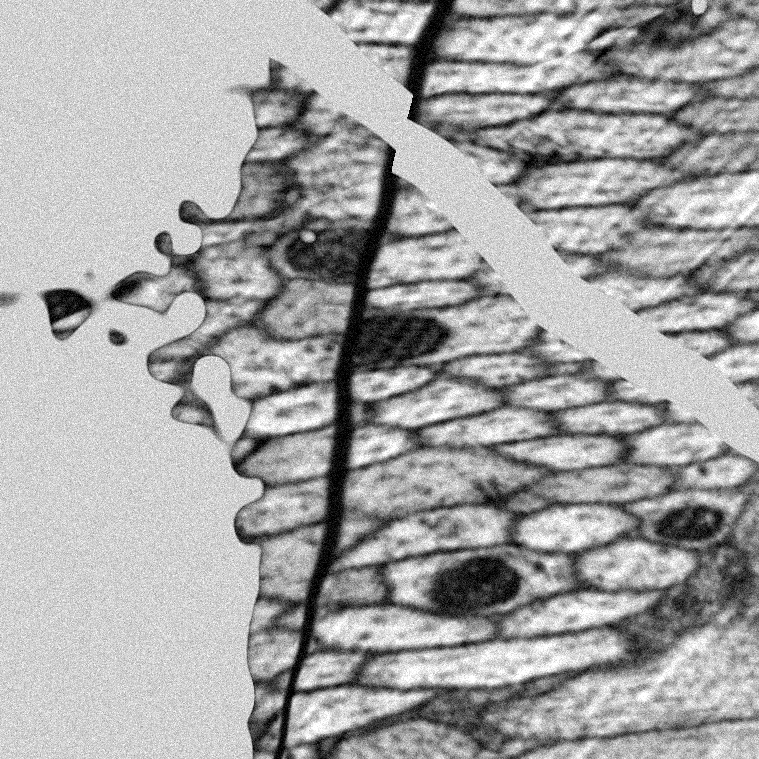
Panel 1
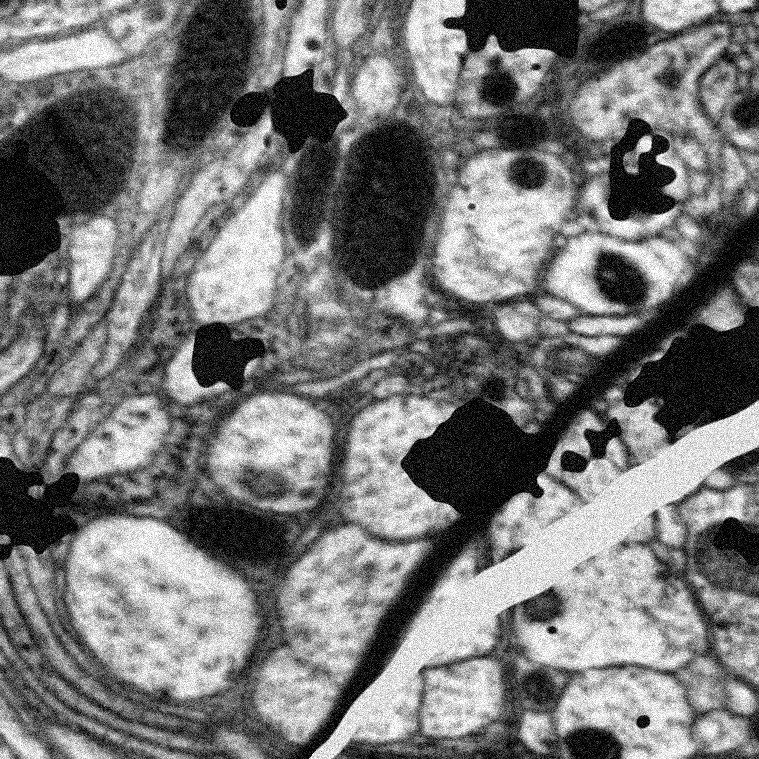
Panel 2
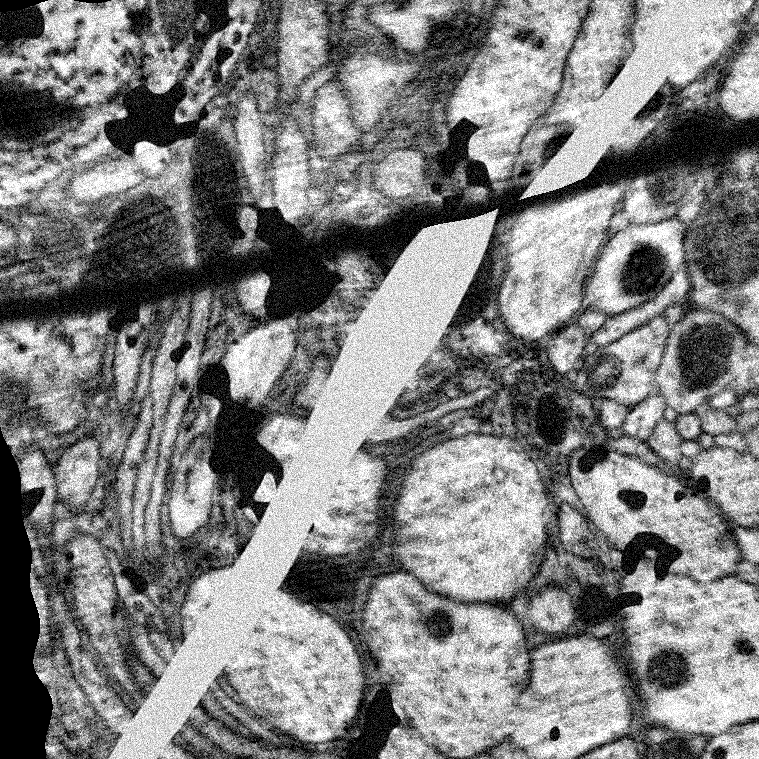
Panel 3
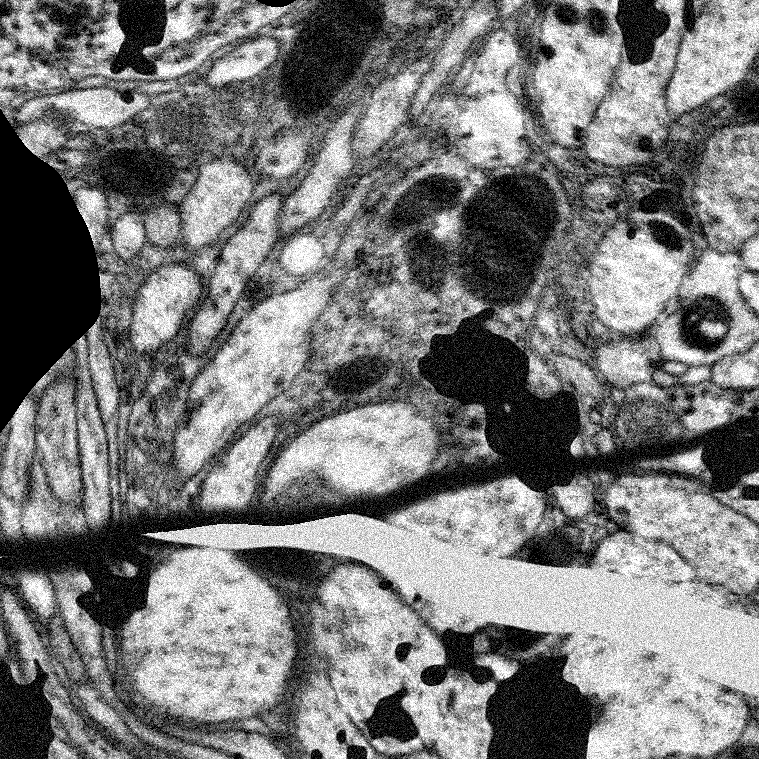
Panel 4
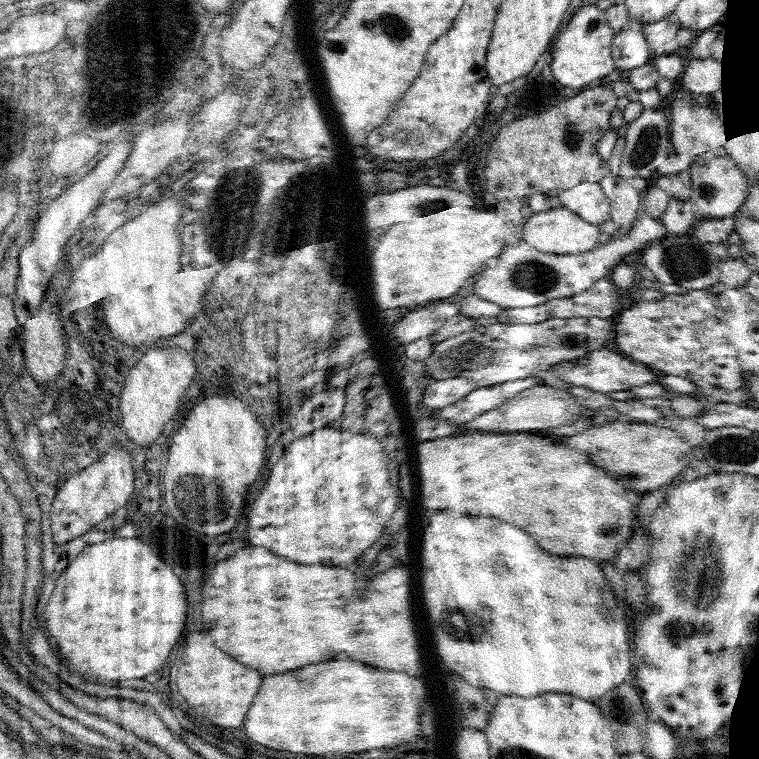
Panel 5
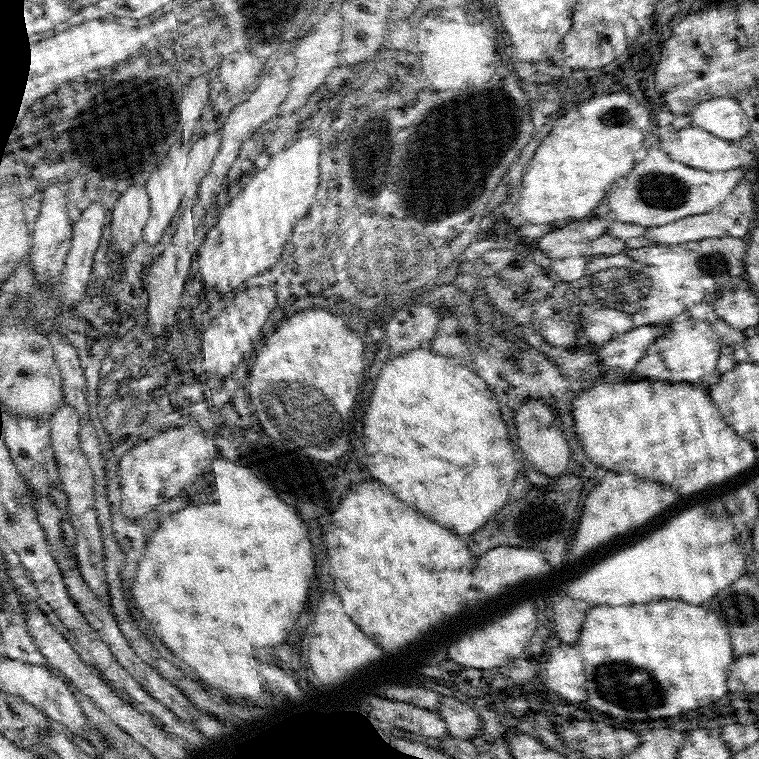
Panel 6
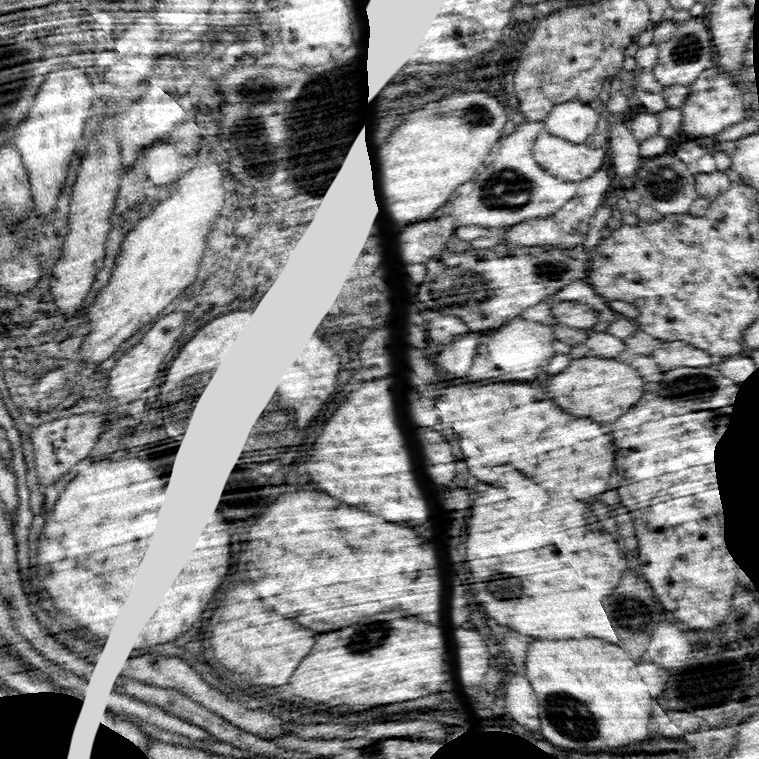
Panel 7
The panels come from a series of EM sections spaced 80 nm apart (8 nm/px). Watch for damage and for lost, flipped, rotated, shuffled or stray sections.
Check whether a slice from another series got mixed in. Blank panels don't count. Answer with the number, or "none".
1

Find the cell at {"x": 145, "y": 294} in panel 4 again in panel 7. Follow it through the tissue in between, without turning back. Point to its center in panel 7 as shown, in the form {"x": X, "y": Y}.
{"x": 15, "y": 276}

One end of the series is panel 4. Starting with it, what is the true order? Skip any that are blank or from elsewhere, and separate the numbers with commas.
4, 7, 6, 5, 2, 3

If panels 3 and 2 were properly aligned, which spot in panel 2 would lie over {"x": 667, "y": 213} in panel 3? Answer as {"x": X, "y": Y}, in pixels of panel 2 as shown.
{"x": 637, "y": 235}

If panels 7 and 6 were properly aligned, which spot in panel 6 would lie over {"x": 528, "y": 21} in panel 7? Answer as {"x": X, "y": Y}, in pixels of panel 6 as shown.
{"x": 666, "y": 21}

